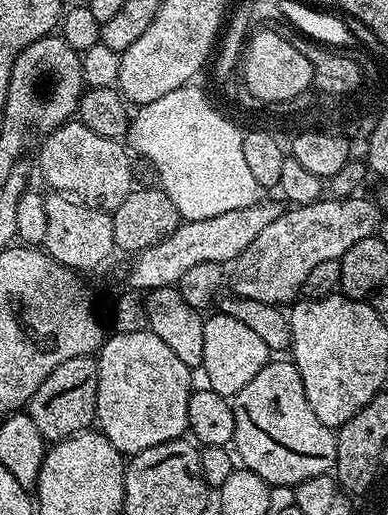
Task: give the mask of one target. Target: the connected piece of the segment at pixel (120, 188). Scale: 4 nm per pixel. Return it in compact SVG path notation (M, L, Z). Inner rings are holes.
M78 122L63 124L46 133L42 140L37 172L43 175L48 189L78 198L109 213L114 213L115 208L121 206L121 202L125 202L125 198L133 191L128 149L123 149L119 140L101 138L101 134Z

